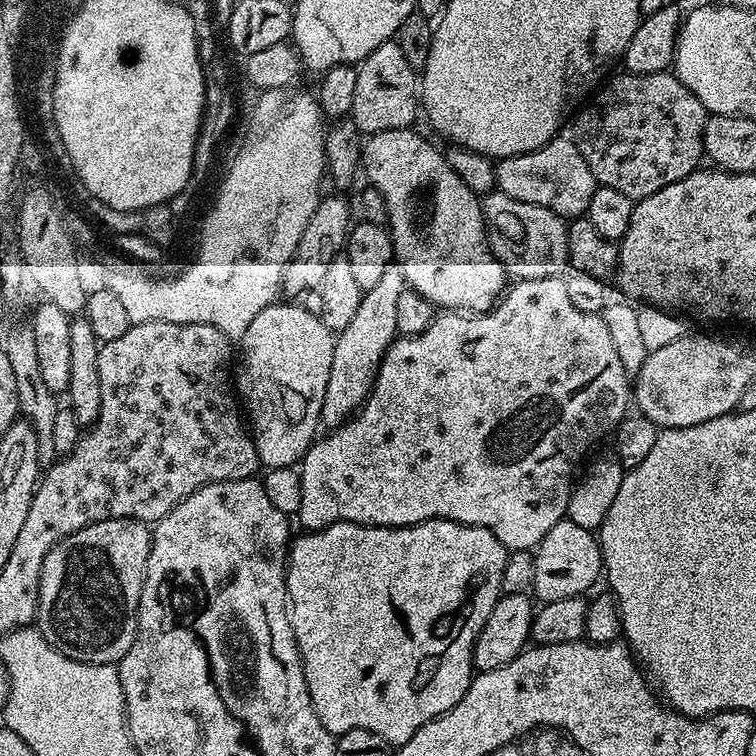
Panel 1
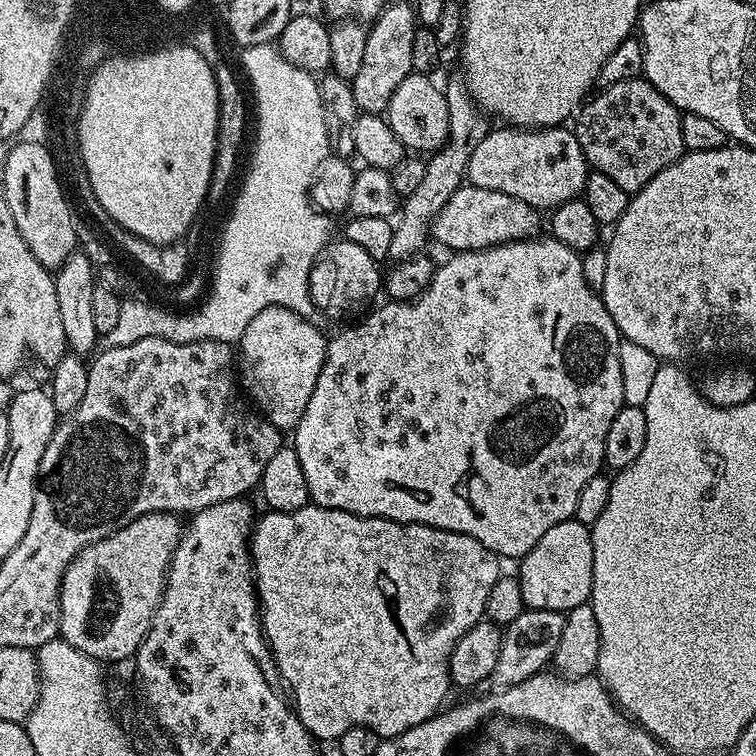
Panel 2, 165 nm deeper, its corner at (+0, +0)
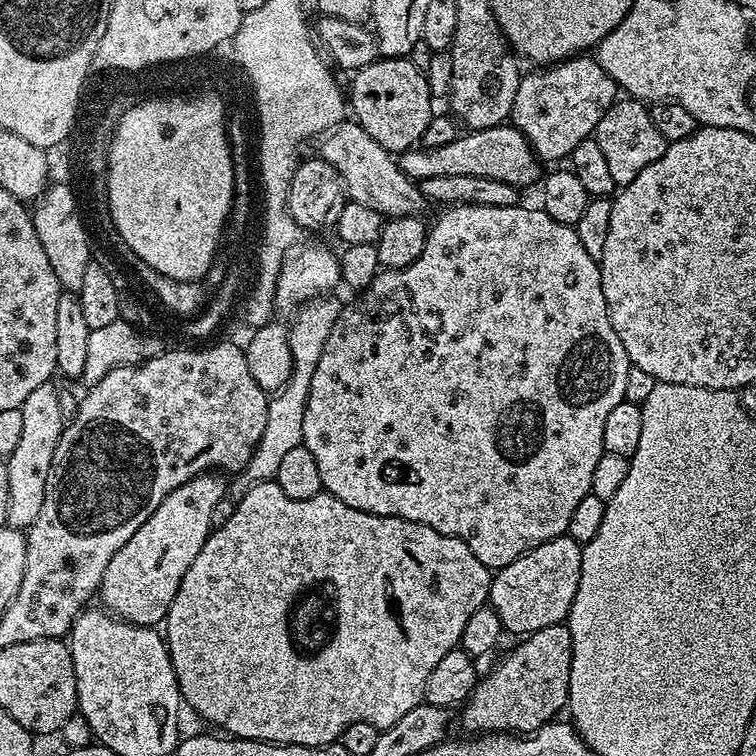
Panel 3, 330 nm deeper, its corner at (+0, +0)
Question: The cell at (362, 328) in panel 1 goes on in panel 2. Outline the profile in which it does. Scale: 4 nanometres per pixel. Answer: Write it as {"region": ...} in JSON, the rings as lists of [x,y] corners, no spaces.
{"region":[[[456,80],[450,81],[444,88],[448,107],[448,141],[427,157],[424,177],[411,189],[412,193],[405,200],[403,197],[399,205],[398,215],[392,225],[389,261],[403,262],[425,251],[424,243],[429,243],[433,217],[438,210],[442,210],[442,206],[446,206],[446,202],[450,202],[450,194],[462,187],[462,177],[468,171],[470,154],[474,154],[474,146],[478,146],[478,142],[482,142],[482,138],[486,138],[490,131],[489,117],[476,105],[467,84]]]}

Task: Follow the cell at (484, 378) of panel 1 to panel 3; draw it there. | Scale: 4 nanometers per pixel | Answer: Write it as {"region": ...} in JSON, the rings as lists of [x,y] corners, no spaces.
{"region":[[[453,204],[445,207],[444,212],[436,221],[431,221],[430,231],[426,238],[426,246],[422,254],[410,266],[405,268],[389,268],[380,270],[376,277],[370,281],[368,287],[359,293],[360,301],[357,304],[345,303],[341,307],[338,318],[334,322],[334,330],[330,330],[330,338],[326,338],[326,347],[322,350],[322,358],[318,358],[318,366],[315,367],[314,378],[310,381],[309,396],[306,398],[305,418],[302,423],[304,447],[314,454],[314,463],[318,466],[318,474],[322,477],[322,486],[327,495],[346,502],[346,506],[354,506],[354,510],[362,510],[379,516],[397,516],[410,522],[418,522],[430,526],[447,536],[458,538],[474,550],[474,558],[482,562],[490,570],[499,570],[514,562],[522,554],[534,550],[534,546],[542,546],[542,542],[550,542],[554,538],[565,535],[580,508],[580,503],[588,496],[592,483],[596,480],[596,467],[600,459],[605,459],[606,453],[602,442],[602,433],[606,426],[606,417],[610,410],[618,406],[618,402],[624,400],[626,394],[626,374],[629,370],[628,355],[618,342],[618,334],[614,334],[614,326],[610,326],[610,314],[606,310],[606,294],[602,294],[602,278],[600,266],[597,260],[590,258],[579,240],[575,227],[571,224],[554,222],[550,214],[544,212],[543,207],[523,208],[499,208],[498,206],[482,206],[481,204]]]}

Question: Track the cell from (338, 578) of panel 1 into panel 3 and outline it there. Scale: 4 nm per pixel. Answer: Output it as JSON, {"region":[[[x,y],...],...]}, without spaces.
{"region":[[[275,479],[254,485],[241,500],[235,501],[234,507],[236,509],[225,518],[224,525],[221,528],[220,525],[213,527],[208,534],[208,541],[202,546],[202,550],[198,550],[198,558],[194,558],[194,562],[190,562],[190,570],[186,570],[186,578],[182,578],[182,586],[178,586],[178,594],[174,594],[174,602],[170,606],[166,619],[163,621],[162,635],[172,659],[174,674],[180,687],[181,701],[187,707],[189,704],[202,719],[209,720],[212,724],[217,724],[220,727],[217,729],[223,730],[227,735],[237,740],[264,740],[270,744],[297,744],[298,746],[321,747],[323,744],[337,743],[341,739],[343,731],[354,722],[372,723],[379,730],[394,726],[404,714],[409,713],[410,710],[421,704],[424,699],[426,682],[430,679],[430,673],[434,670],[434,666],[438,666],[438,662],[442,662],[442,658],[446,658],[446,654],[450,654],[452,648],[459,645],[462,638],[462,629],[465,628],[466,621],[470,619],[470,614],[474,614],[474,610],[483,608],[488,604],[488,591],[492,585],[493,577],[490,569],[482,562],[478,562],[478,558],[474,558],[474,550],[470,550],[470,546],[466,546],[466,542],[462,542],[453,536],[442,534],[425,524],[410,522],[397,516],[379,516],[362,510],[354,510],[354,506],[346,506],[346,502],[327,494],[306,498],[305,500],[286,498],[286,494],[282,494],[282,490],[276,485]]]}

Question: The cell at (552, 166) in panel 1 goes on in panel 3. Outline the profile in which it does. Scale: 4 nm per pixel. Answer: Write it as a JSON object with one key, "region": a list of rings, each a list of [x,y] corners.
{"region":[[[505,122],[493,128],[468,130],[457,136],[450,146],[438,146],[427,150],[417,146],[398,156],[400,169],[417,182],[434,178],[434,174],[474,174],[478,178],[494,178],[506,182],[511,188],[523,190],[527,184],[541,179],[542,161],[530,146],[530,142],[511,123]]]}

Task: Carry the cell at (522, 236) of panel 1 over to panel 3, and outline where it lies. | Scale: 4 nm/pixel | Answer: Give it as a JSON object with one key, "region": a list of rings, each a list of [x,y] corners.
{"region":[[[341,122],[319,144],[318,156],[337,171],[351,203],[370,206],[370,210],[378,210],[378,214],[385,218],[421,215],[426,201],[417,181],[409,178],[400,169],[397,157],[378,146],[378,142],[374,142],[360,124]]]}

